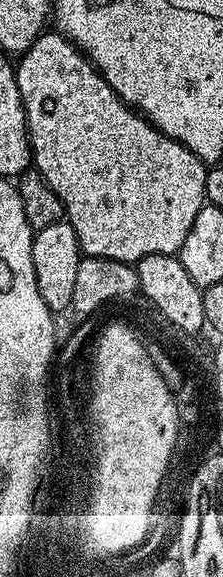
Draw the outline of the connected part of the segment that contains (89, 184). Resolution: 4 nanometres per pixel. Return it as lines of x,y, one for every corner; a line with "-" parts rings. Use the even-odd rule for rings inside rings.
43,32
32,48
17,59
16,73
30,132
33,169
63,202
65,221
76,232
83,255
131,264
153,254
177,255
184,236
188,236
188,228
192,228
192,220
196,220
196,212
207,205
204,192
207,163
158,130
149,118
127,106
86,55
62,33

